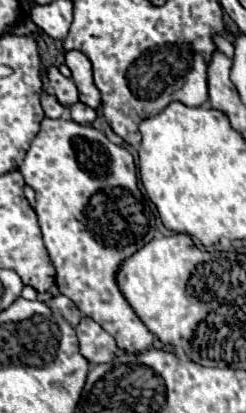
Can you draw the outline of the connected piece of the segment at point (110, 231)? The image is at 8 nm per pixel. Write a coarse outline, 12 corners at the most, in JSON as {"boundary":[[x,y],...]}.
{"boundary":[[45,118],[19,172],[59,292],[119,348],[155,336],[117,268],[157,236],[133,156]]}

